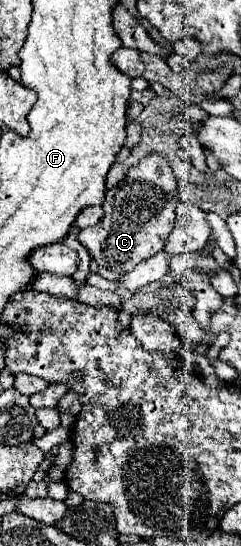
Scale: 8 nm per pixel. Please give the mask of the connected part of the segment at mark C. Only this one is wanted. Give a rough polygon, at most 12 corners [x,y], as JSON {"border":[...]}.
{"border":[[152,152],[108,190],[78,234],[98,266],[126,274],[164,250],[178,186]]}

